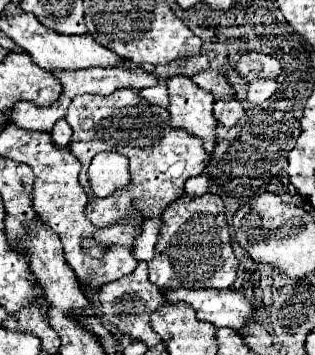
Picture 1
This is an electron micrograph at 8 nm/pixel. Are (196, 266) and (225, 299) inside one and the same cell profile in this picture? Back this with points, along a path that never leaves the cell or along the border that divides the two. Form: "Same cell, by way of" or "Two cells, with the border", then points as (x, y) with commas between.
Two cells, with the border (165, 291), (180, 288), (189, 288), (190, 290), (203, 290), (204, 288), (215, 288), (221, 290), (224, 288), (231, 288)

